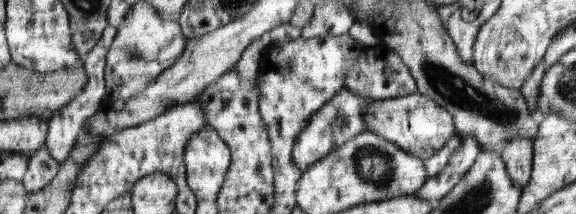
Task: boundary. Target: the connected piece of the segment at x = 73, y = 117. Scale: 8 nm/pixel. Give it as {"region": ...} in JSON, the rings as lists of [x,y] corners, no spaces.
{"region":[[[107,25],[103,28],[102,37],[100,37],[98,43],[91,48],[91,51],[86,53],[80,63],[87,73],[88,80],[86,85],[84,85],[82,91],[80,91],[74,99],[61,109],[58,109],[58,111],[55,111],[54,115],[47,121],[47,137],[45,137],[43,146],[46,148],[48,156],[59,164],[70,155],[75,140],[88,121],[87,119],[89,119],[98,109],[99,105],[105,101],[105,96],[108,94],[105,82],[106,53],[110,49],[112,41],[114,41],[116,32],[117,29],[115,26]]]}

